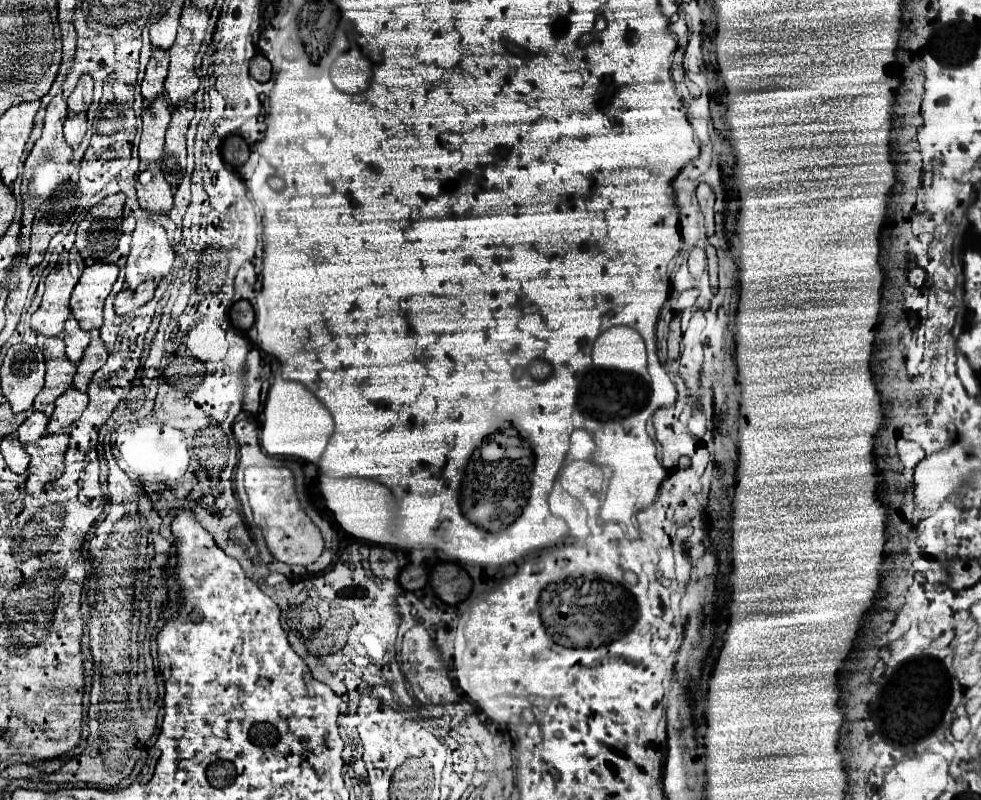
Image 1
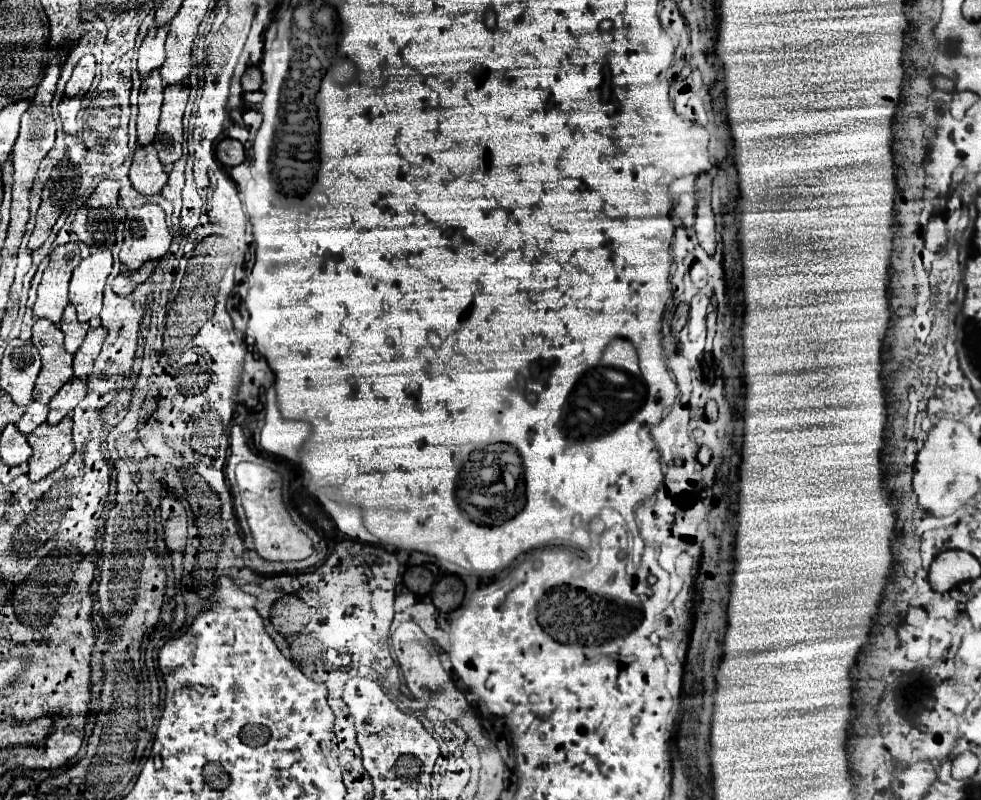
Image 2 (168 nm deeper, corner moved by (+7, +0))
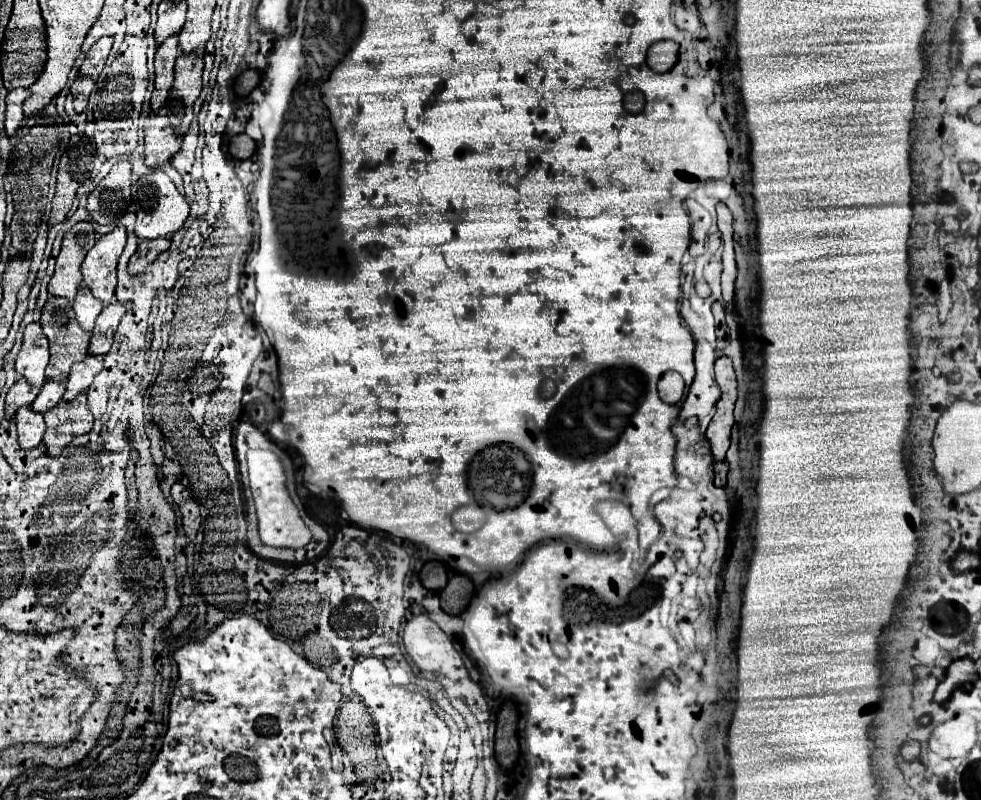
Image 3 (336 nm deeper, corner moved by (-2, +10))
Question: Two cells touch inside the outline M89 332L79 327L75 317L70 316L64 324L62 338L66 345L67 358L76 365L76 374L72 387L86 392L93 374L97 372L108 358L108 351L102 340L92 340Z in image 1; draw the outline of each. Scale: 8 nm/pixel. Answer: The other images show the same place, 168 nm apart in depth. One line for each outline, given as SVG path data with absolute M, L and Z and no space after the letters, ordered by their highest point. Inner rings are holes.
M70 316L64 324L64 335L62 338L66 345L67 358L73 364L77 364L83 357L85 349L92 342L92 338L89 332L84 332L79 327L79 323L75 320L75 317Z
M100 339L92 340L85 349L83 357L76 364L76 374L73 378L72 387L86 392L91 377L106 364L107 358L108 351L105 348L105 343Z

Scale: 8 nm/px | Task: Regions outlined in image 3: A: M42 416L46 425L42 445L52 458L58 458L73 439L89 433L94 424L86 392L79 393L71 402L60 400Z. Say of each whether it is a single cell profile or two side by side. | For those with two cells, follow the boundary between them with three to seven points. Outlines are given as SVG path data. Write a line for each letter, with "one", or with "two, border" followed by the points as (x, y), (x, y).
A: one

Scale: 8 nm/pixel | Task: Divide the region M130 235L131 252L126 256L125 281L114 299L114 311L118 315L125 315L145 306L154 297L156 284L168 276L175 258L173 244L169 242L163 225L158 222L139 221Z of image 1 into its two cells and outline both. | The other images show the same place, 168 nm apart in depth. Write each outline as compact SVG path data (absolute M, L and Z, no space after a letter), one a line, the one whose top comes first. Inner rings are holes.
M139 221L130 235L131 252L126 256L123 288L133 290L147 281L156 284L164 281L175 253L163 225L155 221Z
M147 281L133 290L121 288L115 295L114 311L118 315L125 315L141 306L145 306L153 297L156 283Z

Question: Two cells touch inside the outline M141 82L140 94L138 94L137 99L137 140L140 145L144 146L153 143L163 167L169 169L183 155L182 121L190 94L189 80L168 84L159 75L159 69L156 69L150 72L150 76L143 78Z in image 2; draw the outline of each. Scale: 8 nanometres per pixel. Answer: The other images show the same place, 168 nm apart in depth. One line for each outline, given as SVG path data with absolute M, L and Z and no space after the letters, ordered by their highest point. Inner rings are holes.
M159 69L150 72L150 76L141 80L137 107L137 140L140 145L153 143L163 104L165 81L159 75Z
M189 80L165 83L157 134L153 140L163 167L168 169L182 157L183 115L190 94Z

